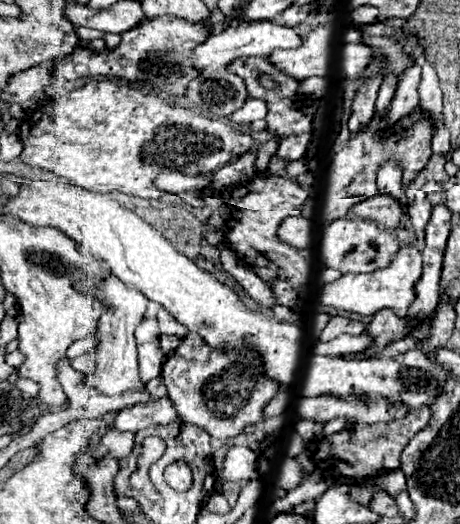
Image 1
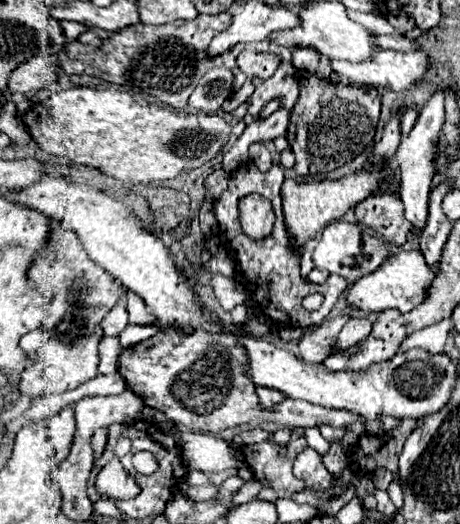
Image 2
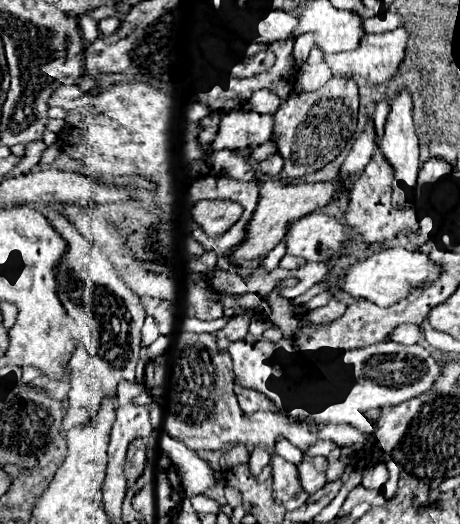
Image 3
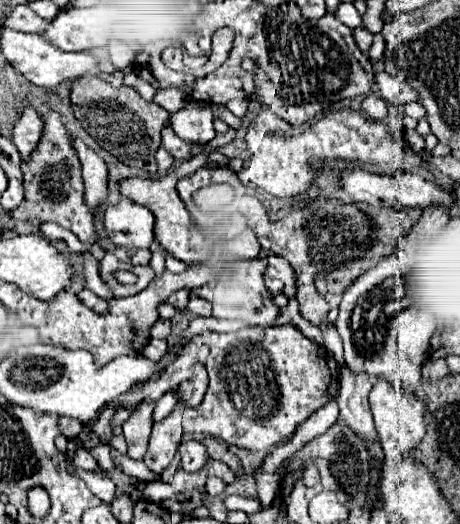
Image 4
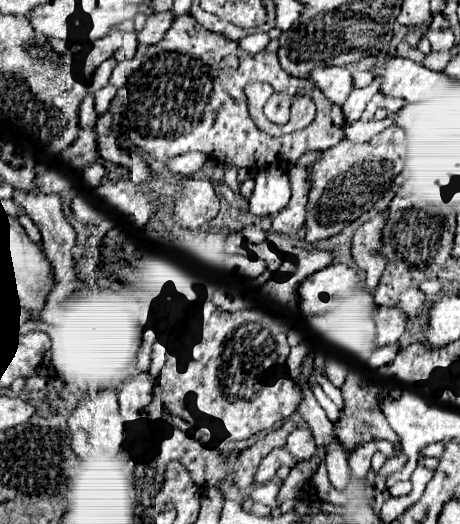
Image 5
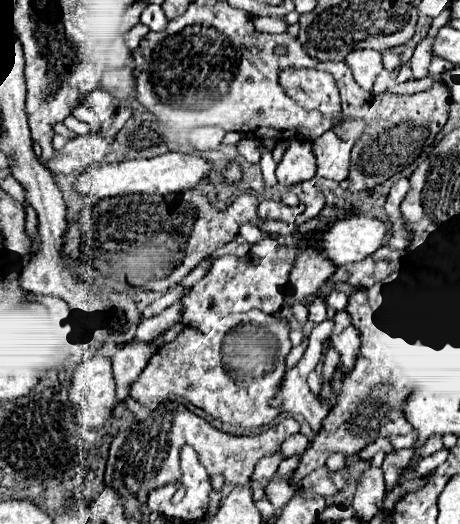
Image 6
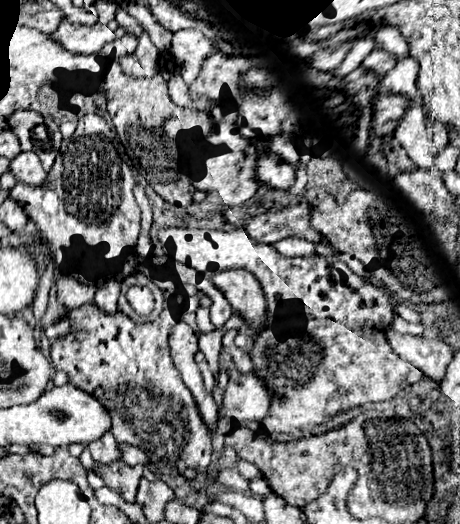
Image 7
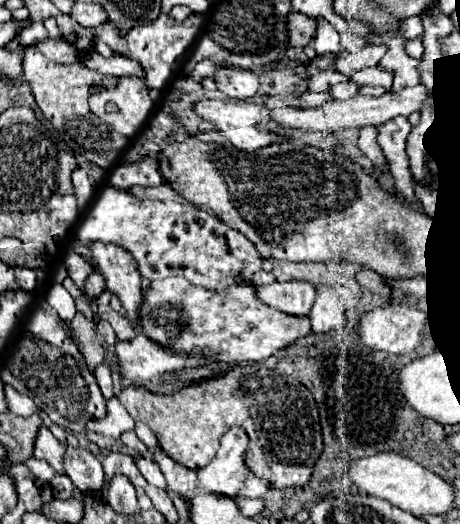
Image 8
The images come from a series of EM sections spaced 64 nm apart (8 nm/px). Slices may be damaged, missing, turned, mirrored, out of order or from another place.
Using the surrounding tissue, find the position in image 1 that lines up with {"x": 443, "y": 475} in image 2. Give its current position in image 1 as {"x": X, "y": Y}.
{"x": 452, "y": 469}

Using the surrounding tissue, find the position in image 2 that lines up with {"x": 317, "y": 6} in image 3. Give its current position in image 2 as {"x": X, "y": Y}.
{"x": 335, "y": 11}

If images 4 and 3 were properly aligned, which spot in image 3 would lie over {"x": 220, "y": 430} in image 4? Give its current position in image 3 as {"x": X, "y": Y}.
{"x": 228, "y": 434}

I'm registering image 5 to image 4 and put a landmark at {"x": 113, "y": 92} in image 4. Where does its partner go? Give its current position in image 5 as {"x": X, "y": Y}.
{"x": 358, "y": 149}

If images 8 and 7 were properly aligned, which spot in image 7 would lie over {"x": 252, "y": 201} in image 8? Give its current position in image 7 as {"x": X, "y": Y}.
{"x": 403, "y": 252}

